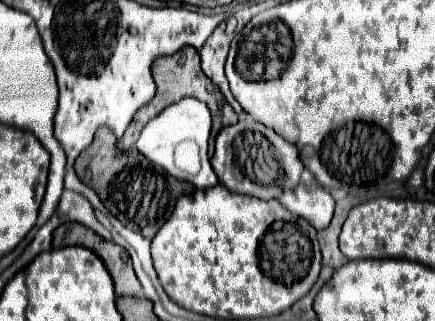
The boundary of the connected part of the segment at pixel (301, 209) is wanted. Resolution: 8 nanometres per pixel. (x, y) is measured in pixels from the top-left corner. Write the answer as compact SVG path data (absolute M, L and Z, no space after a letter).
M300 183L296 189L284 191L284 195L280 195L280 203L294 215L308 219L316 231L326 229L334 215L334 199L320 185Z

